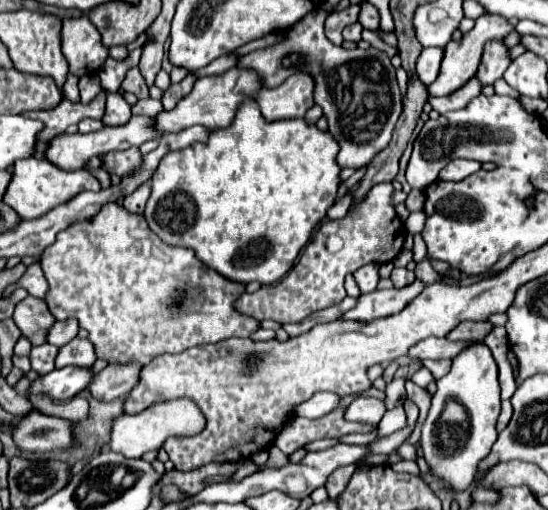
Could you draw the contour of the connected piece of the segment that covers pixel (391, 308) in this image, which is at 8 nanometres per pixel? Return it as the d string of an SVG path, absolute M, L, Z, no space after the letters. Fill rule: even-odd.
M415 281L409 287L403 289L377 289L373 293L361 295L357 299L357 305L347 311L345 315L341 315L341 319L349 319L349 321L373 321L373 319L381 319L381 317L389 317L399 313L413 297L419 295L419 291L425 285L421 281Z

